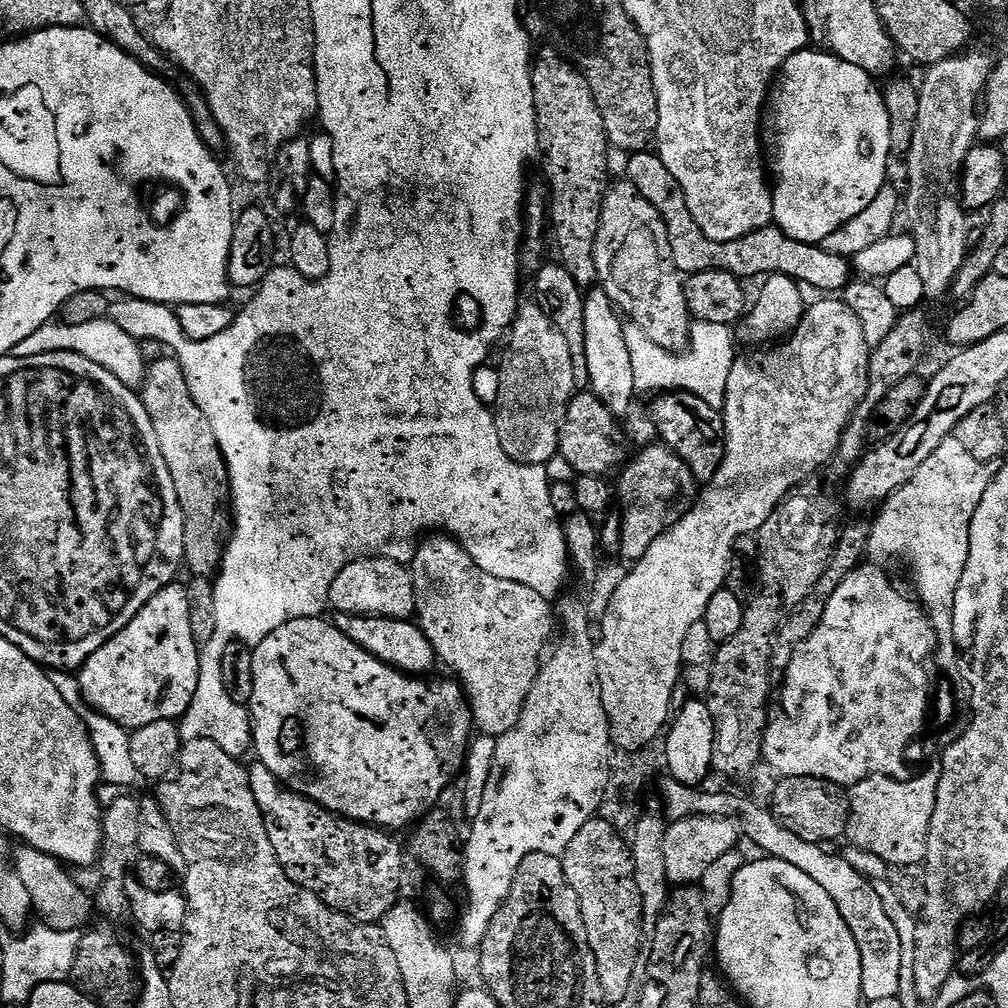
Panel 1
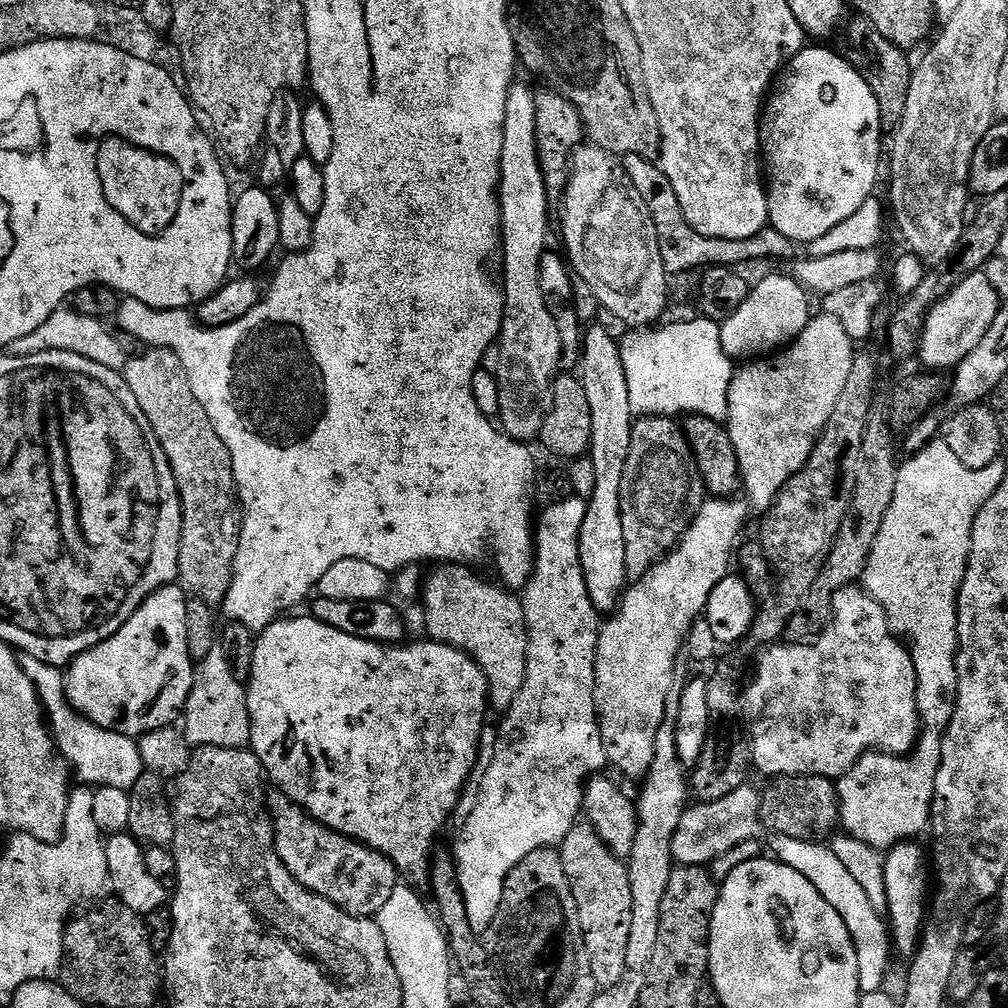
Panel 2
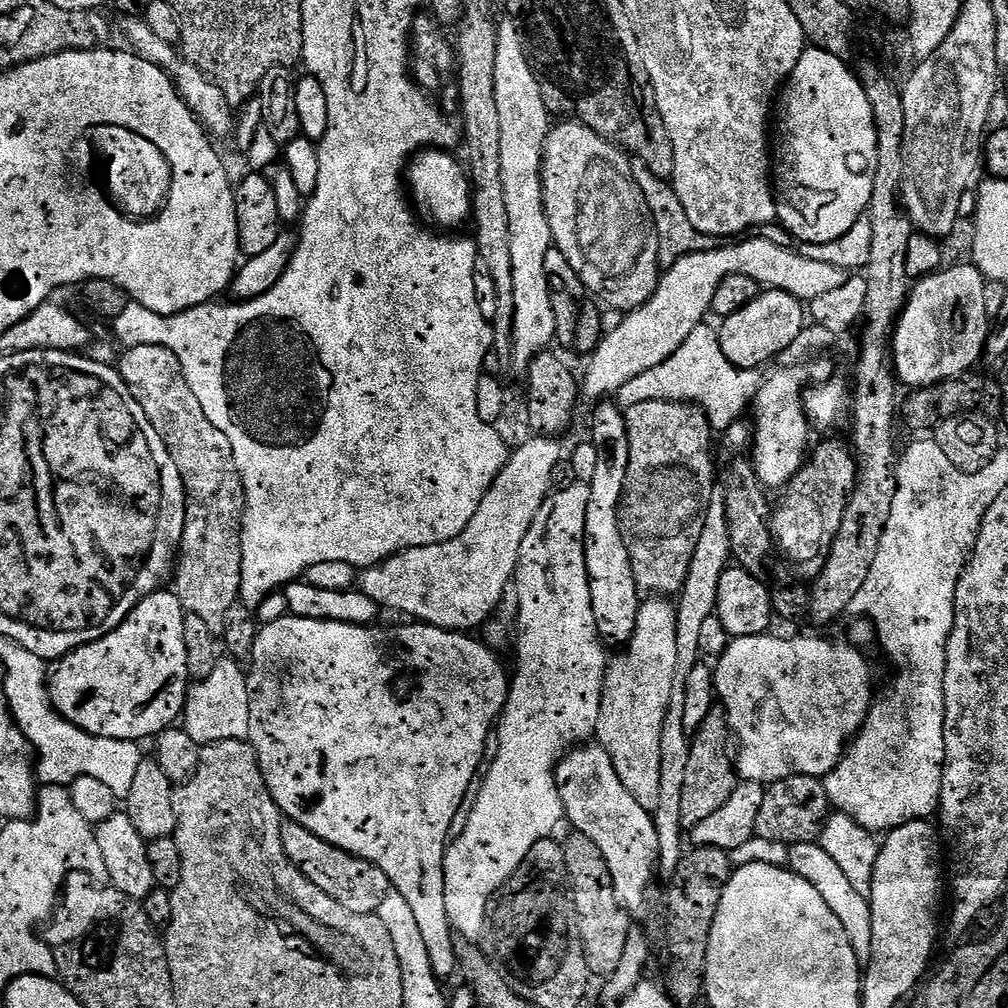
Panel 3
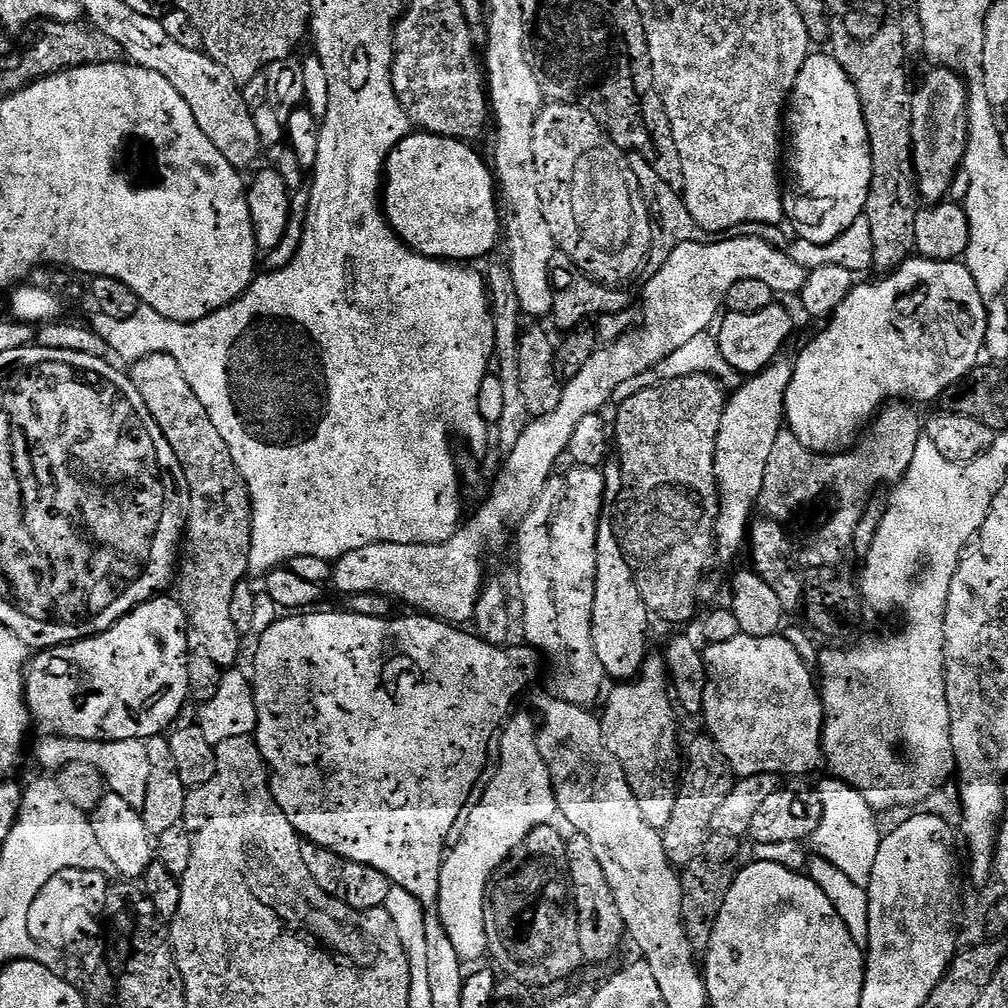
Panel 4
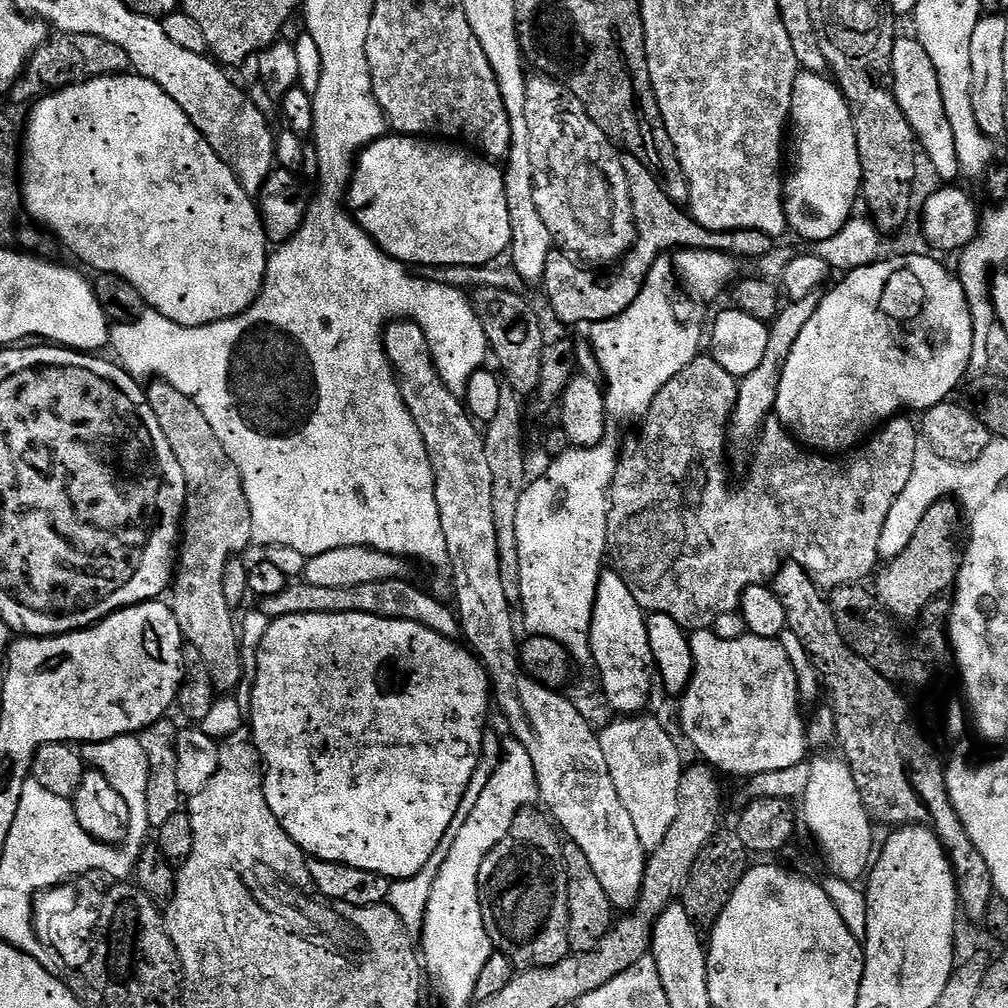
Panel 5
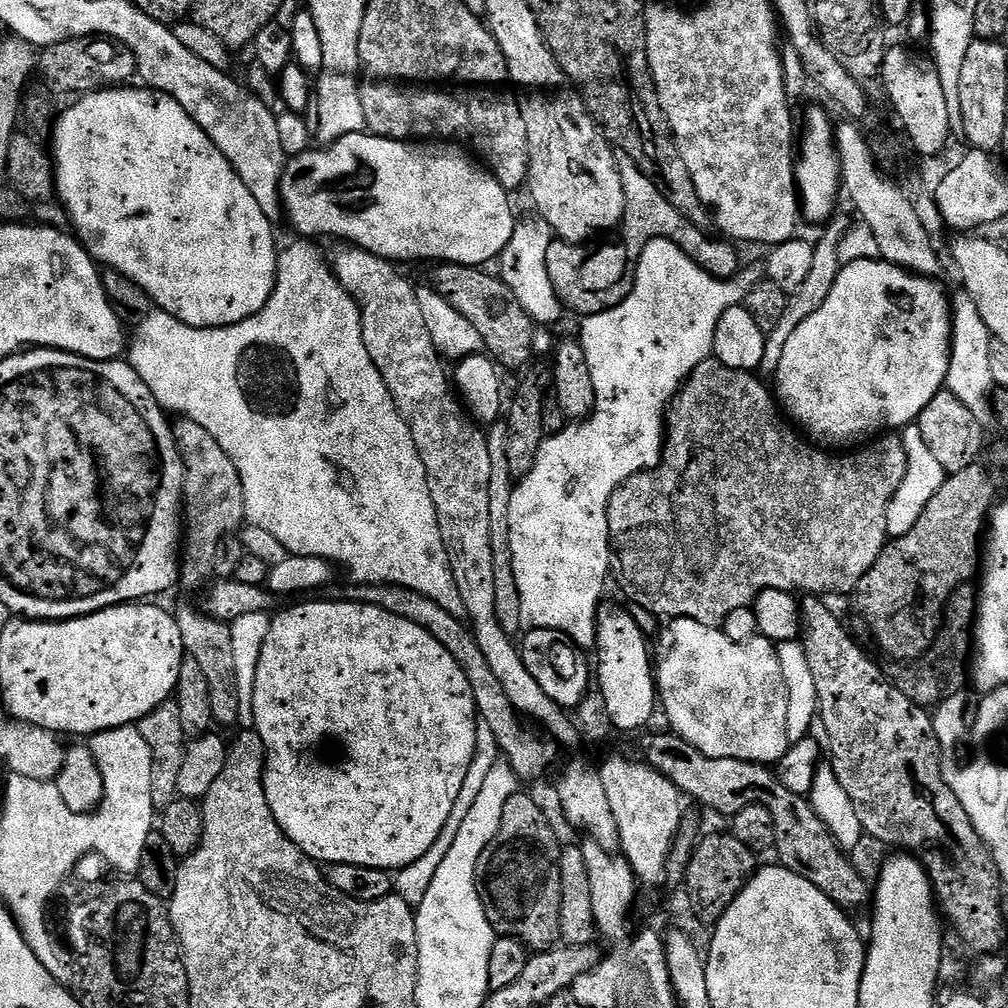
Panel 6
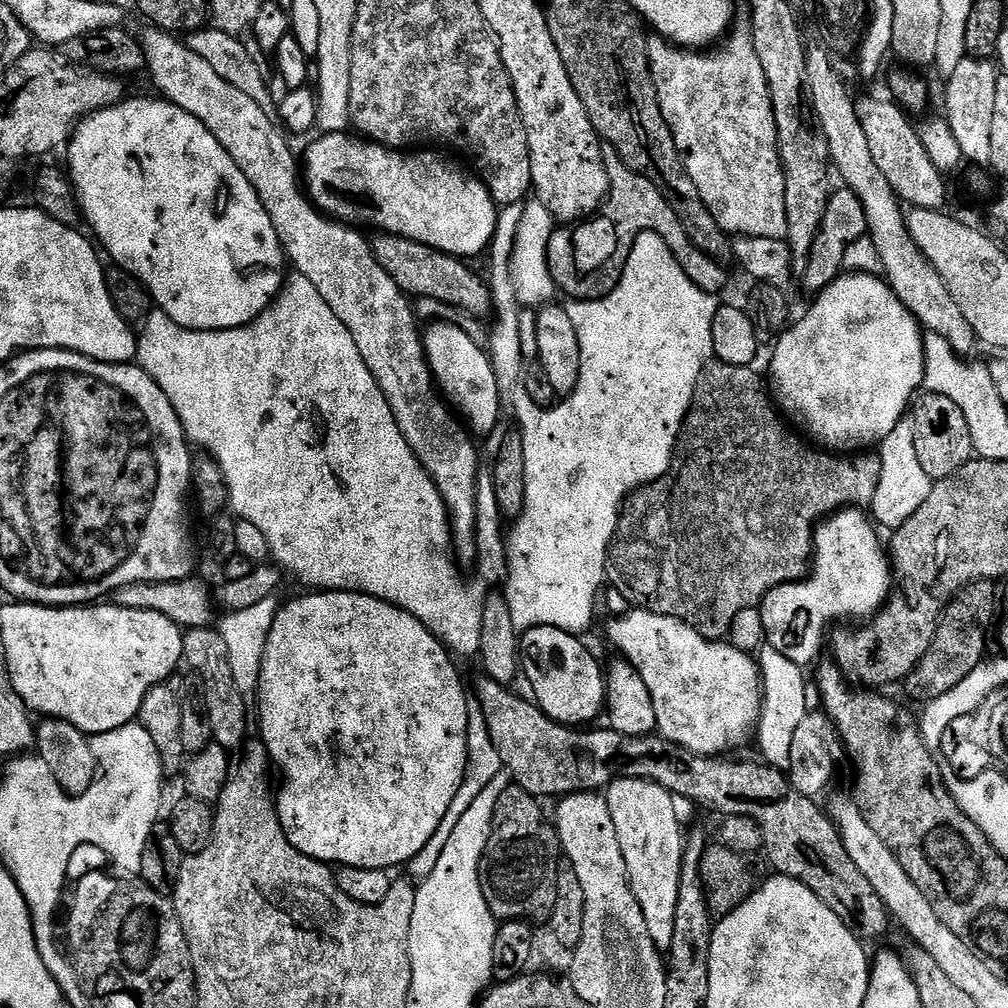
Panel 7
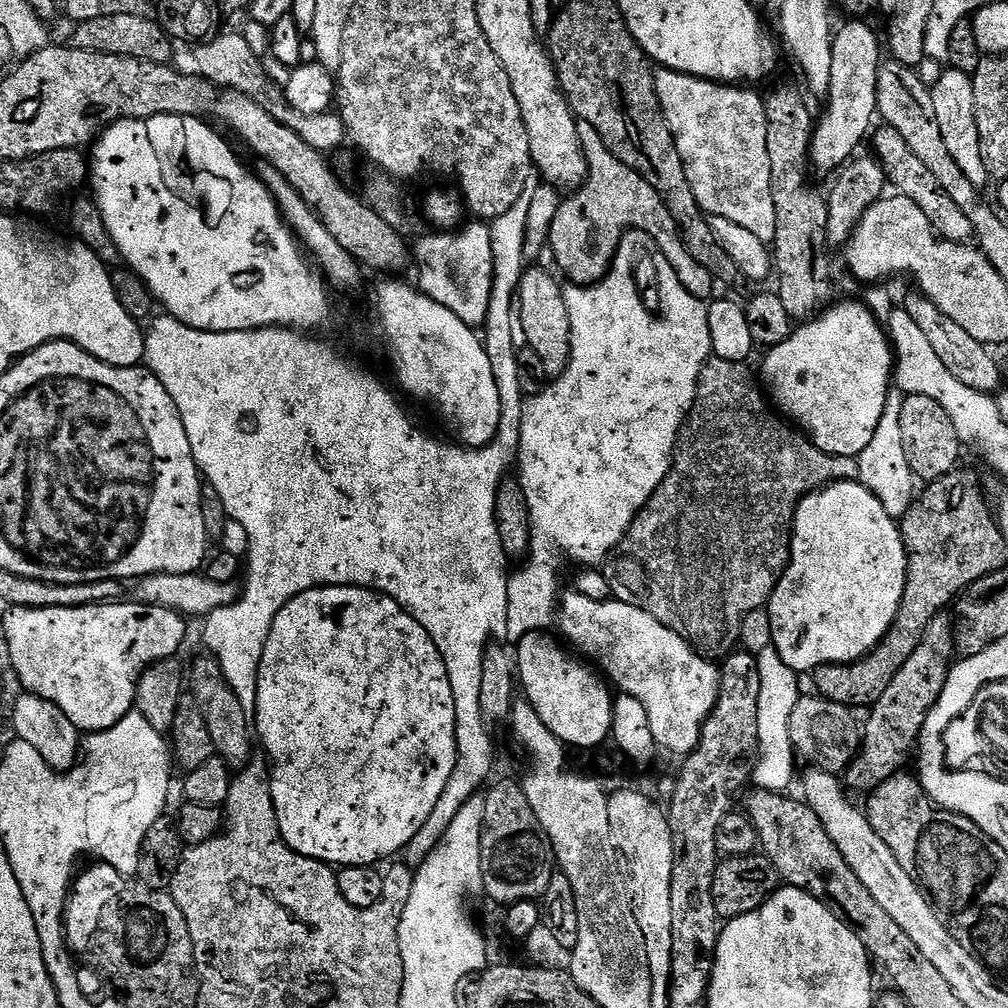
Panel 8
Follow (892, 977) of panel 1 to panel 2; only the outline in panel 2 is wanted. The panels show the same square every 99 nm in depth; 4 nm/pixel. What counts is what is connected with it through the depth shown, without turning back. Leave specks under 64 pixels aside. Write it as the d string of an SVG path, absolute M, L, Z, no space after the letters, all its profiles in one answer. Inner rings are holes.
M773 835L771 855L780 863L790 866L790 870L798 870L802 878L806 878L842 914L842 922L846 922L846 930L850 930L850 938L854 942L854 950L858 954L858 986L861 993L878 992L885 987L884 979L888 976L888 963L894 957L892 937L889 925L882 915L881 909L858 886L854 874L842 866L838 854L834 854L831 846L824 842L799 840L789 836Z

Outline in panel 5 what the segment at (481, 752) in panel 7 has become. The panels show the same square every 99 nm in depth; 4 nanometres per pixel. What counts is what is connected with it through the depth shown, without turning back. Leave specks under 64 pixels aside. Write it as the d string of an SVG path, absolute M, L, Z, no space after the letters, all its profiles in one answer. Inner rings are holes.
M485 731L484 749L480 755L478 770L474 770L474 778L462 798L462 806L458 806L458 814L454 818L450 830L446 830L446 834L443 836L438 850L434 850L430 862L426 862L426 866L422 866L422 870L418 874L414 874L409 880L394 880L390 886L390 894L386 903L389 908L395 910L398 918L402 918L402 926L406 926L406 930L413 938L419 937L424 931L426 906L430 906L430 890L434 890L434 878L438 878L438 870L442 870L442 862L446 862L446 854L450 854L450 846L454 846L454 838L458 838L458 833L462 831L462 825L466 823L466 818L470 818L470 810L474 810L474 806L478 803L478 797L482 794L482 790L486 790L486 782L490 782L494 770L500 765L502 736L492 731Z

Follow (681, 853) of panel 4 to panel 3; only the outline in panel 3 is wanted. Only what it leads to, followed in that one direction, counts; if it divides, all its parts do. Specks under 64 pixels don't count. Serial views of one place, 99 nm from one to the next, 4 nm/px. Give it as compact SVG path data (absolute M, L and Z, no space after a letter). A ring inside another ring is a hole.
M716 706L710 711L706 720L691 737L690 762L686 766L686 779L682 785L682 826L691 830L714 814L726 803L726 798L734 794L738 783L738 773L733 753L728 753L727 740L730 740L728 717L723 708Z

